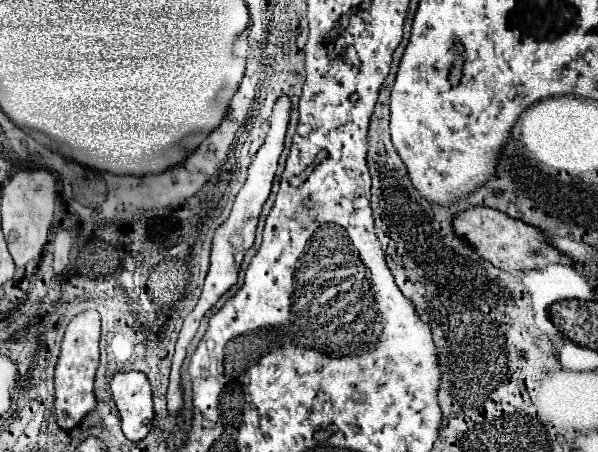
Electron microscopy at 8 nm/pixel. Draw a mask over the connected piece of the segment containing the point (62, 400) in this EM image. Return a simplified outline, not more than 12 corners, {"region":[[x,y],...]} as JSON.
{"region":[[98,311],[66,327],[54,371],[62,429],[96,407]]}

